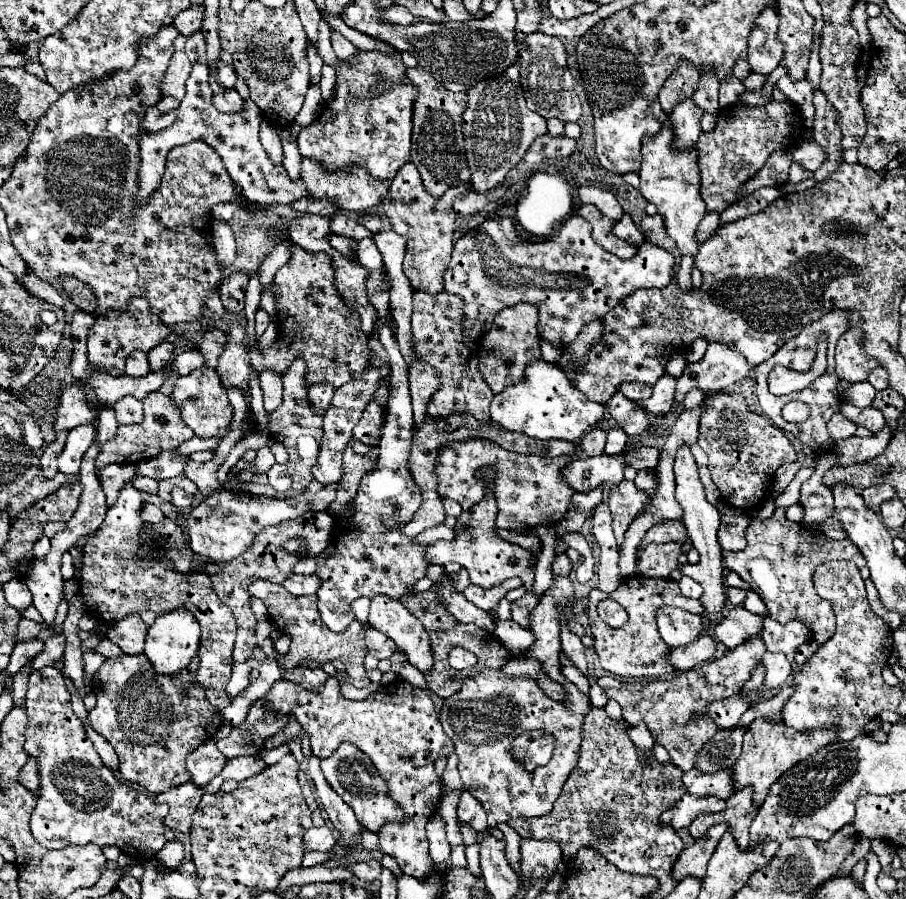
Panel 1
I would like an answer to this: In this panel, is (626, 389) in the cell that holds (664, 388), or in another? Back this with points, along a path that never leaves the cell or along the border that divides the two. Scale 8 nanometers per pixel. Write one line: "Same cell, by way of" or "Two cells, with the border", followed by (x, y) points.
Two cells, with the border (637, 403), (637, 401), (642, 401), (650, 398), (653, 392), (653, 387)

